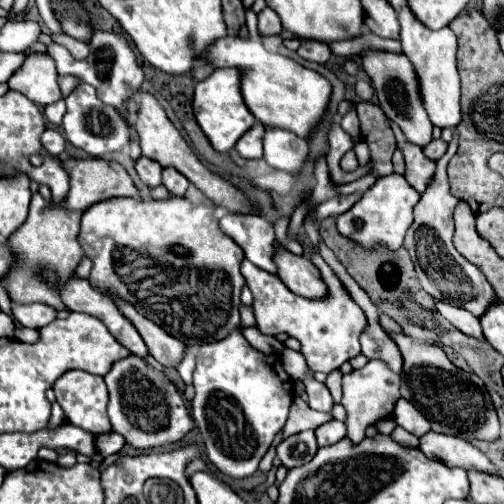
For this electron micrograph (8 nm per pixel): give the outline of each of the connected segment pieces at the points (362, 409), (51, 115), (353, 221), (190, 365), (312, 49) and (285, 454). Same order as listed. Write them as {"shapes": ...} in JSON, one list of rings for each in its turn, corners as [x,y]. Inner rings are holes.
{"shapes":[[[[368,361],[362,369],[354,369],[350,373],[346,373],[342,377],[342,405],[348,413],[346,419],[346,427],[348,427],[348,437],[352,439],[352,443],[360,443],[366,435],[366,427],[372,425],[376,419],[380,417],[388,417],[392,415],[392,407],[400,397],[400,375],[396,375],[394,371],[388,371],[388,365],[384,361]]],[[[60,99],[60,101],[56,101],[56,103],[46,105],[46,109],[44,109],[46,119],[48,119],[48,121],[50,121],[50,125],[54,125],[54,127],[60,127],[64,113],[66,113],[66,105],[64,105],[64,101],[62,101],[62,99]]],[[[392,173],[388,177],[380,177],[352,209],[338,215],[336,219],[338,231],[364,247],[374,247],[380,243],[388,249],[398,249],[402,247],[406,229],[412,225],[412,207],[416,205],[418,199],[420,193],[406,181],[404,175]]],[[[188,347],[188,351],[186,351],[182,363],[178,365],[178,373],[180,373],[180,377],[182,377],[182,381],[184,381],[186,385],[192,383],[192,371],[194,371],[194,353],[192,353],[192,349]]],[[[302,41],[300,49],[296,51],[302,59],[306,61],[314,61],[314,63],[326,63],[332,55],[330,47],[326,43],[318,43],[318,41]]],[[[302,431],[286,437],[278,445],[278,459],[282,461],[282,465],[292,469],[308,463],[316,455],[316,451],[318,451],[318,443],[314,431]]]]}

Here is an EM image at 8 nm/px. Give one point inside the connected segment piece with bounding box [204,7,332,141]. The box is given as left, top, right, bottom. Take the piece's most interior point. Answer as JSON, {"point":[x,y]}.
{"point":[281,93]}

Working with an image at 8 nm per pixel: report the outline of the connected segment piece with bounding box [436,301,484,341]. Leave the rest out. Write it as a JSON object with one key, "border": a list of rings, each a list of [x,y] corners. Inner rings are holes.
{"border":[[[436,301],[436,309],[438,309],[438,313],[440,313],[444,319],[448,319],[448,321],[450,321],[458,331],[462,331],[464,335],[474,337],[474,339],[478,339],[478,341],[484,341],[480,323],[478,323],[478,319],[476,319],[472,313],[460,309],[460,307],[442,303],[442,301]]]}

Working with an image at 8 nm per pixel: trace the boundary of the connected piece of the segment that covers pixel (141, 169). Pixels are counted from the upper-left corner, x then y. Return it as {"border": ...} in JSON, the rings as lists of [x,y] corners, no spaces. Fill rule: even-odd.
{"border":[[[140,157],[136,161],[136,171],[140,175],[140,179],[150,185],[150,187],[158,187],[160,185],[160,177],[162,177],[162,167],[160,163],[156,163],[154,159],[148,159],[148,157]]]}

